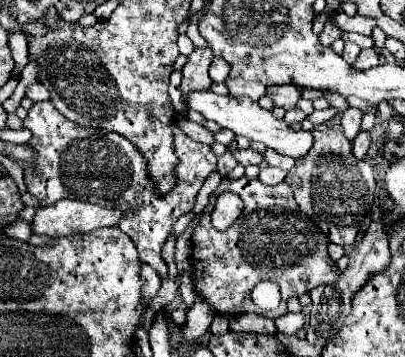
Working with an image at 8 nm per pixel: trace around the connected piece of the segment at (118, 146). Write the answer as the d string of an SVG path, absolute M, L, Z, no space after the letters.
M36 102L22 126L32 132L30 148L36 152L34 164L16 160L24 170L24 182L28 192L40 200L40 206L52 206L62 198L72 200L88 200L92 204L102 204L106 208L122 208L126 216L122 216L122 224L118 228L130 236L134 246L138 248L140 260L158 270L158 274L166 276L166 262L160 252L166 238L172 232L174 222L190 212L196 202L196 194L200 192L204 180L216 172L216 154L210 146L202 146L180 132L174 130L176 154L180 158L178 164L178 184L166 196L158 196L154 192L154 182L148 178L146 158L138 152L138 148L122 138L116 132L82 128L70 120L66 120L50 102Z

